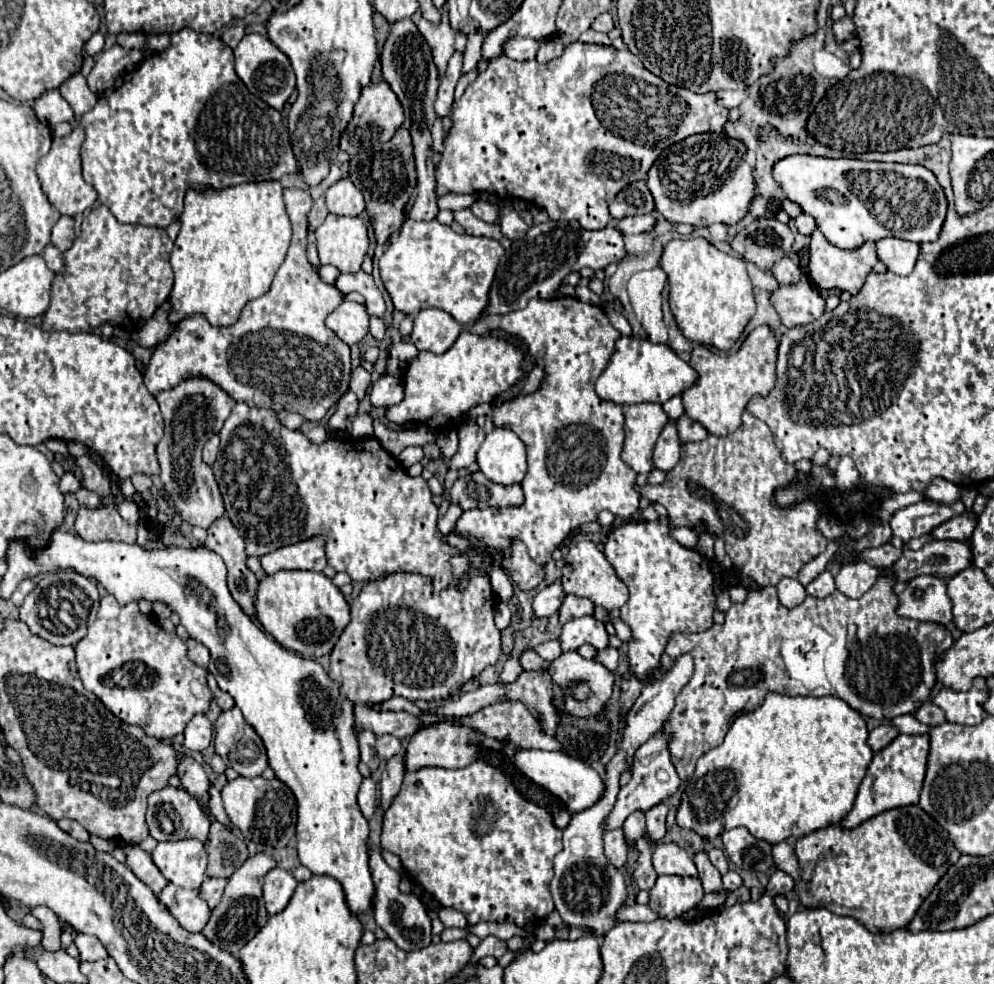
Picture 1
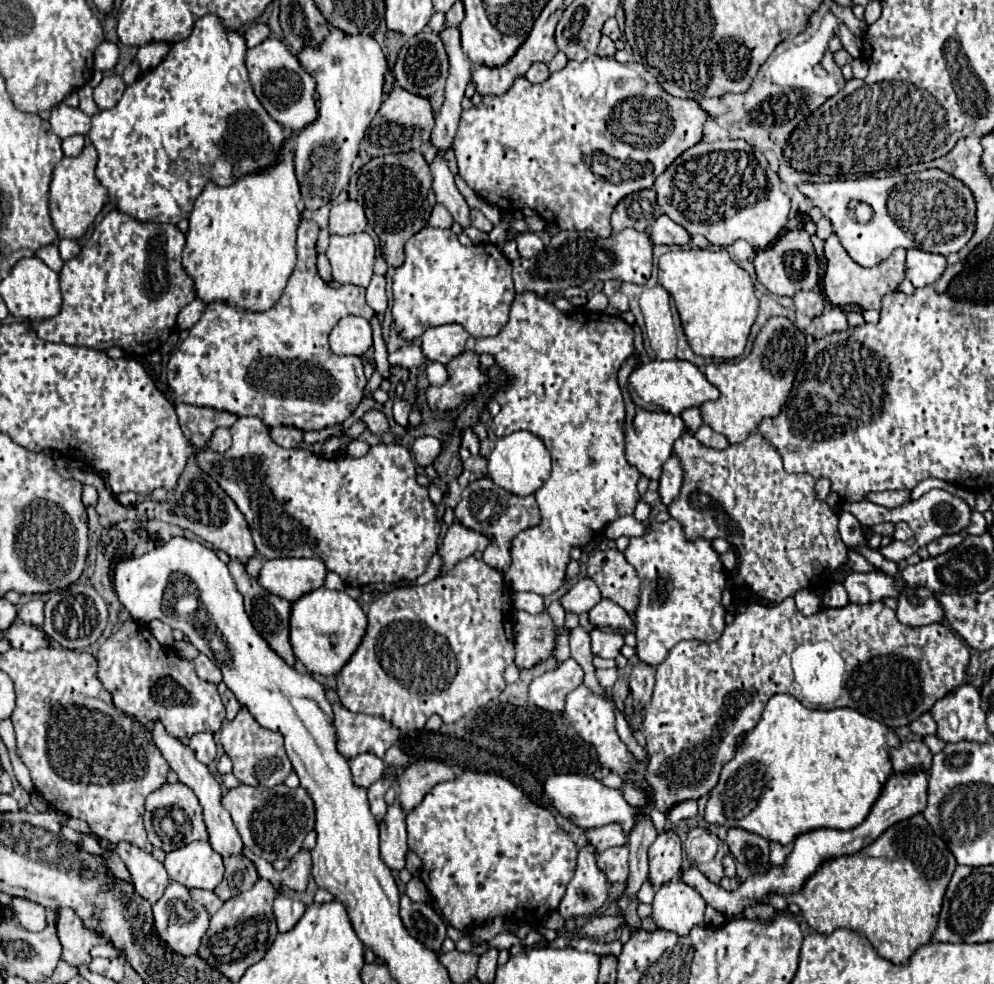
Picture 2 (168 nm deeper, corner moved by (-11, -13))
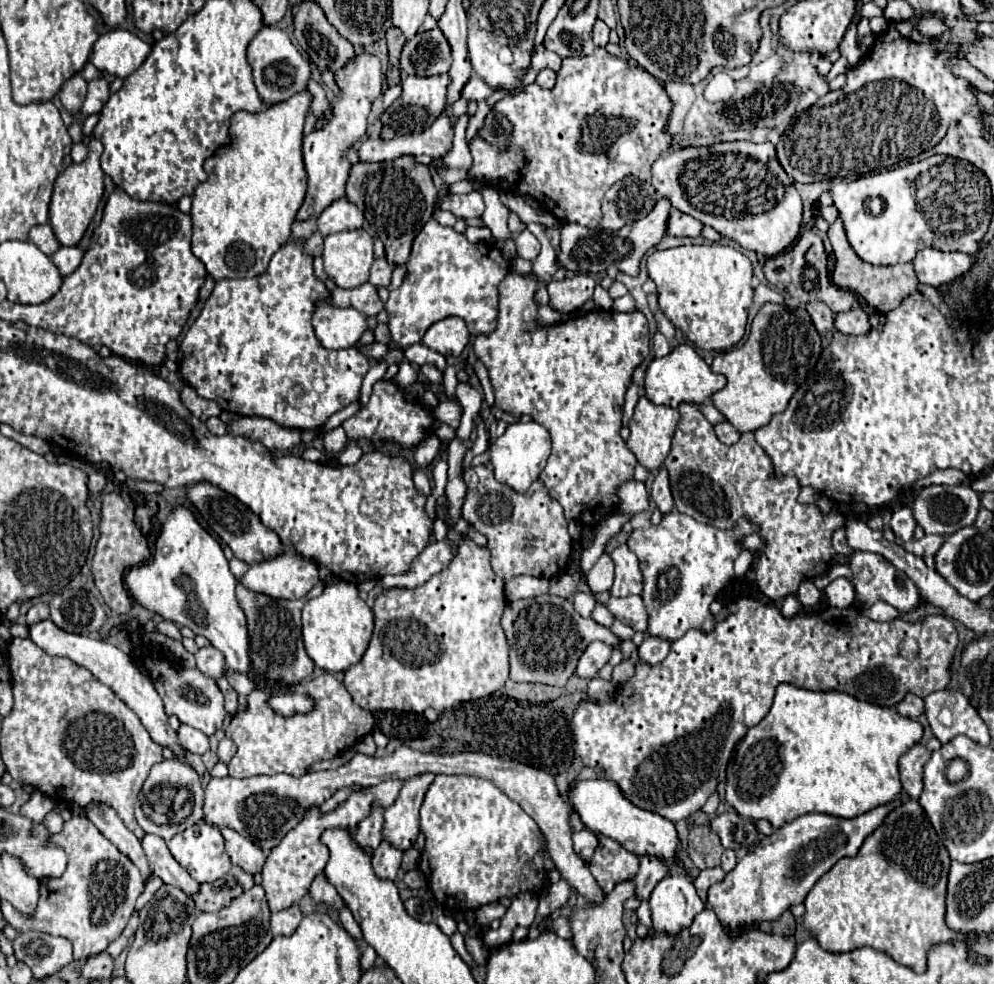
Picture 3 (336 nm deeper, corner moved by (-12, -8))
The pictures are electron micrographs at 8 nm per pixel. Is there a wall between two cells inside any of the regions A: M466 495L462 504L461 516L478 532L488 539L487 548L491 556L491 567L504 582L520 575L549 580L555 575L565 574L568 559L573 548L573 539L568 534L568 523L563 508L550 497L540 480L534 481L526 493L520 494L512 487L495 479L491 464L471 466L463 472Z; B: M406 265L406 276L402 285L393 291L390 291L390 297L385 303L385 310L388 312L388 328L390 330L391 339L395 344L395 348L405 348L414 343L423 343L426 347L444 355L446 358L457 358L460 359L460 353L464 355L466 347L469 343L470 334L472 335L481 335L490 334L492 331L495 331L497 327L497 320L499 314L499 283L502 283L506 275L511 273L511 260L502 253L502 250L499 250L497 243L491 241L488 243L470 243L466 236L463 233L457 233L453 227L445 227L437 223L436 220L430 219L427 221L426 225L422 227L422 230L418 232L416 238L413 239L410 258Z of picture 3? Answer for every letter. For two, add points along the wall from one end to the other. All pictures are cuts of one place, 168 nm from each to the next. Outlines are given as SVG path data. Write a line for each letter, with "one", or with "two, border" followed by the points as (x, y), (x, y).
A: one
B: two, border (470, 333), (465, 323), (458, 316), (446, 316), (434, 322), (425, 331), (421, 342)

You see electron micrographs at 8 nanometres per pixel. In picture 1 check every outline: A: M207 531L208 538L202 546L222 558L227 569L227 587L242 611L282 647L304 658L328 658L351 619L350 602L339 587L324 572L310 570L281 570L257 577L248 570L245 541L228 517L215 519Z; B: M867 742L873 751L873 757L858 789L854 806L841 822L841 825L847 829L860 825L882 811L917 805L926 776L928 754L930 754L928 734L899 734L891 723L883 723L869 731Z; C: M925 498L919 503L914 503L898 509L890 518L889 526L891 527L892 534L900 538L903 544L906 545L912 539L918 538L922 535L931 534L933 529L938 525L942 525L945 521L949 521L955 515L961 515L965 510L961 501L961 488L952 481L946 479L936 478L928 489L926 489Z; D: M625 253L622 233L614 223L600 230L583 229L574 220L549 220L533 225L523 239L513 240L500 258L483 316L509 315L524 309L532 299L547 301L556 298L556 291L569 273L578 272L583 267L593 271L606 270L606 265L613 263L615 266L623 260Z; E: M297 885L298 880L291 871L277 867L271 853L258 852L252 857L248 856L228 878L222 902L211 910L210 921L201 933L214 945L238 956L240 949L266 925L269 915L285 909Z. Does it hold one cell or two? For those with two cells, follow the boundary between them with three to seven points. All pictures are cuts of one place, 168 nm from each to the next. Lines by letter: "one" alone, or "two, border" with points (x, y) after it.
A: two, border (259, 577), (252, 601), (254, 618)
B: two, border (898, 733), (888, 744), (873, 753)
C: two, border (924, 498), (935, 499), (946, 504), (960, 500)
D: one
E: two, border (276, 866), (263, 877), (262, 881), (262, 900), (264, 908), (269, 914)

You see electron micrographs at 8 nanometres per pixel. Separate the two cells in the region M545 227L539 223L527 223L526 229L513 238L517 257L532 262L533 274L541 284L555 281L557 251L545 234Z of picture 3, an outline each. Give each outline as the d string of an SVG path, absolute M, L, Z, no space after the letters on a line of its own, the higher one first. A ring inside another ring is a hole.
M527 223L526 229L531 231L538 241L541 243L540 253L532 262L533 274L541 284L548 285L550 282L555 281L557 266L555 266L555 259L557 251L550 244L550 239L545 234L545 227L539 223Z
M524 229L524 231L515 235L513 241L515 243L517 257L534 262L534 259L536 259L536 256L541 250L541 243L538 241L538 238L531 231L528 231L528 229Z

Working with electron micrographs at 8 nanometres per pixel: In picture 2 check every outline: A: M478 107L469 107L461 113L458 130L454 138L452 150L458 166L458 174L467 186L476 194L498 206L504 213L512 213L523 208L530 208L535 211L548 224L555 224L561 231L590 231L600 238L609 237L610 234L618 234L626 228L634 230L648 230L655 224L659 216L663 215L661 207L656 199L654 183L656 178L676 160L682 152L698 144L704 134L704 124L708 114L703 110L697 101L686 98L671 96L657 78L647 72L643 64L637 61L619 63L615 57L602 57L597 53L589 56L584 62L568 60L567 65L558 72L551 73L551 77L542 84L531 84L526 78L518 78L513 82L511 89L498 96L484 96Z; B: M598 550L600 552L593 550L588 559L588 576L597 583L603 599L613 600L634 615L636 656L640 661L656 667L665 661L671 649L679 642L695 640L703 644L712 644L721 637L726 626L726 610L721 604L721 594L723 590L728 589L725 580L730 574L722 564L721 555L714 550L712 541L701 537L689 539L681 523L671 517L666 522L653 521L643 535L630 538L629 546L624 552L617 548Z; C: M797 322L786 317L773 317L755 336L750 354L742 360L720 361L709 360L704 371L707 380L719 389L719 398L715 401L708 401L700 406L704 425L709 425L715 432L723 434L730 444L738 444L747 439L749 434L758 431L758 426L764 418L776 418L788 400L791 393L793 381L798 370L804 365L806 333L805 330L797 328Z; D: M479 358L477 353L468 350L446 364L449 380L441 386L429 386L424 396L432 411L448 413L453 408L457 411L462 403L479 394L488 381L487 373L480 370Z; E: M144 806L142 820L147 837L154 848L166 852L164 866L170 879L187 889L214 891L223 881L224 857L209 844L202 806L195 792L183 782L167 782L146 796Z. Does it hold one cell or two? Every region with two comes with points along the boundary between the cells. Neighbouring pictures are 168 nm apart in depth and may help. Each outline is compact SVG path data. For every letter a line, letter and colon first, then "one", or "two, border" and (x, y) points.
A: two, border (653, 187), (645, 187), (627, 193), (617, 202), (612, 208), (609, 217), (612, 232)
B: two, border (623, 552), (624, 558), (634, 568), (640, 579), (639, 595), (633, 614)
C: one
D: one
E: two, border (207, 841), (195, 839), (166, 853)

